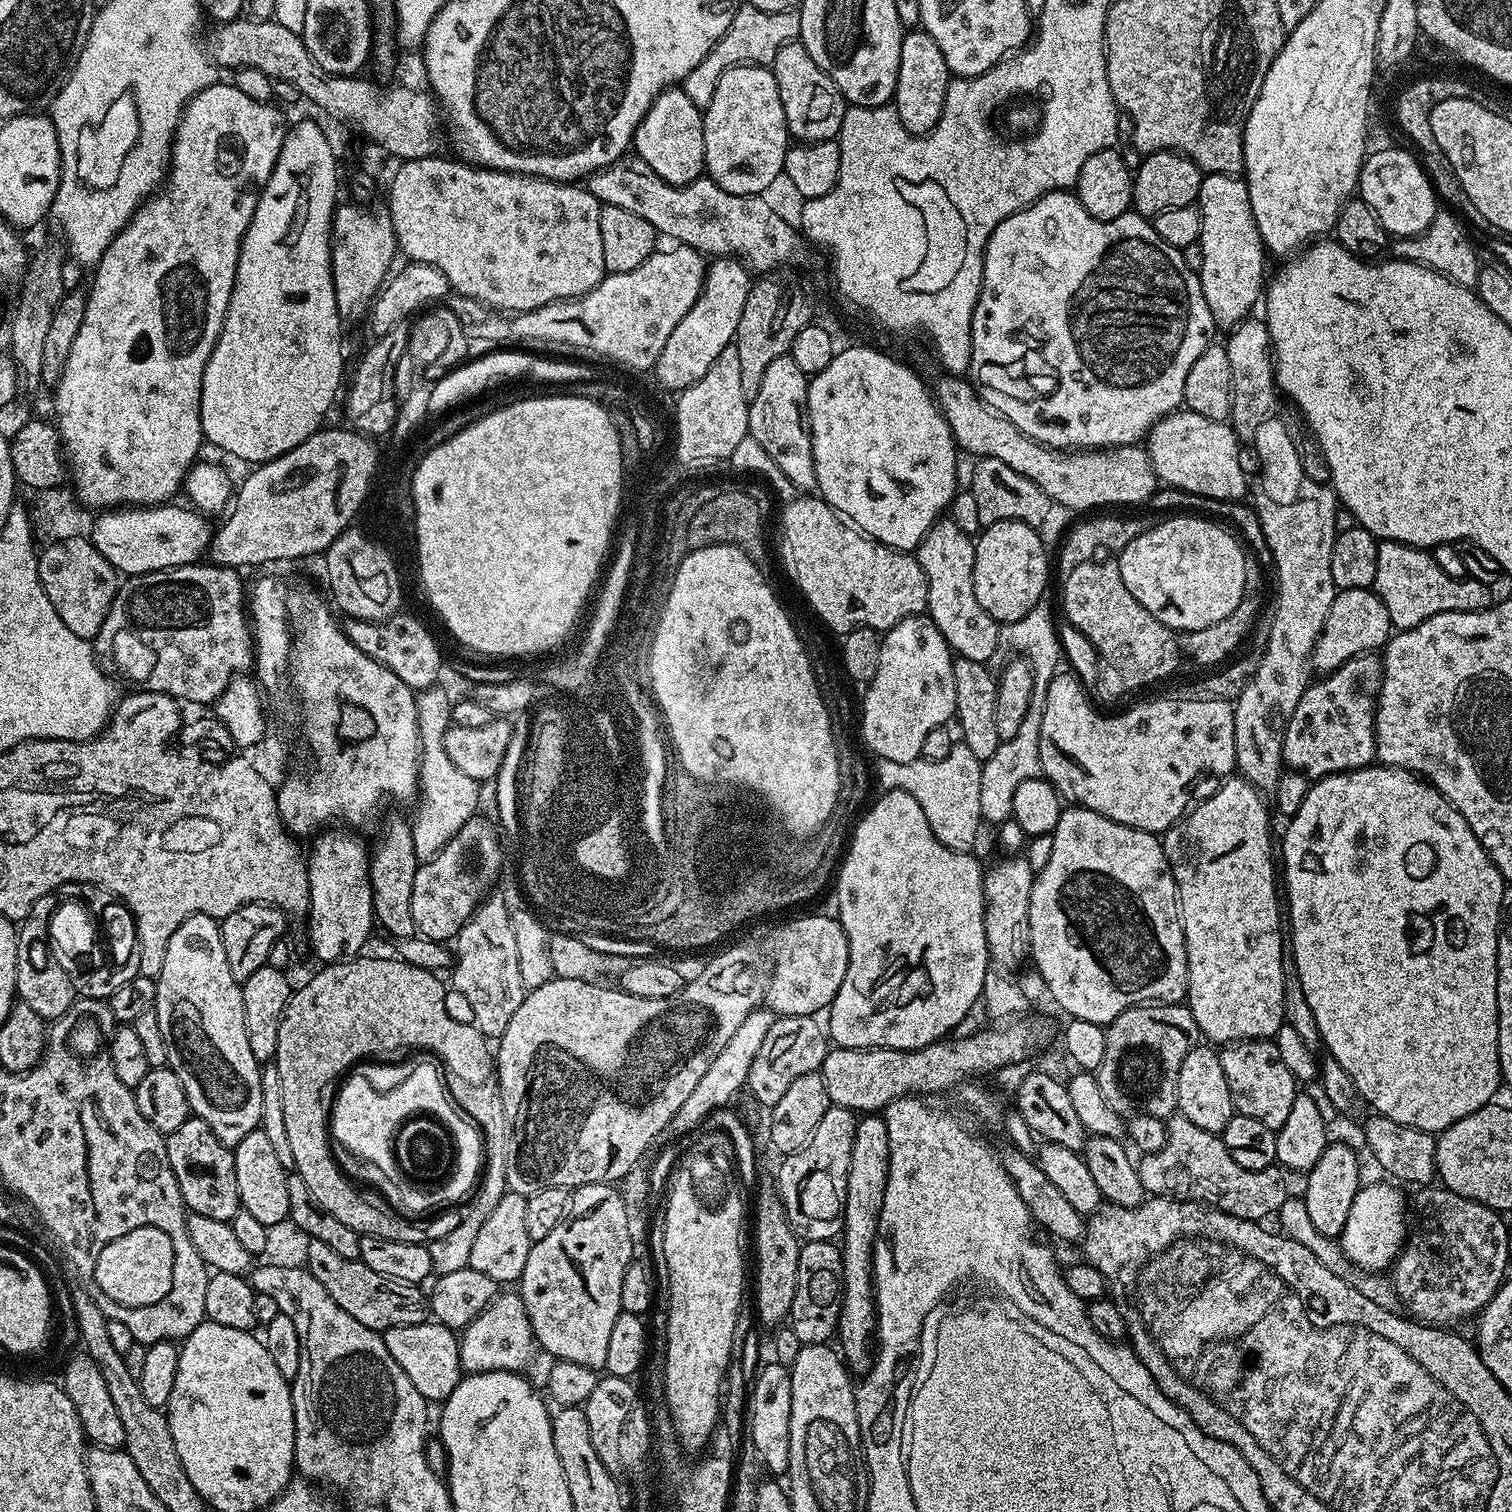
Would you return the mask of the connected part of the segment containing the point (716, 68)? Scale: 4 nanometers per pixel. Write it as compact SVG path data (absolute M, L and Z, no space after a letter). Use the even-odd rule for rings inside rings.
M744 2L744 5L737 7L732 13L732 21L722 34L722 38L710 50L710 54L682 82L682 87L686 98L694 102L694 106L706 109L710 106L710 98L716 89L718 78L727 68L737 68L740 64L759 64L761 66L770 66L782 50L782 46L793 43L800 35L800 14L799 11L791 12L767 12L758 10L750 2Z

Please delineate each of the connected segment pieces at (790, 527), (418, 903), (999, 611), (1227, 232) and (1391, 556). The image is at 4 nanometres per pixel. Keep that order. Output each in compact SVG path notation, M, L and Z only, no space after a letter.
M800 494L795 500L791 500L783 505L784 513L780 516L780 556L784 559L784 568L792 575L794 583L800 587L802 595L808 599L808 604L820 615L820 620L824 624L829 624L837 634L853 632L856 628L874 628L877 630L887 630L893 628L898 622L902 622L908 616L919 616L928 607L928 579L922 570L920 563L916 561L912 552L900 552L897 548L886 546L882 542L864 535L859 528L853 526L840 513L828 505L823 498L816 494Z
M468 820L432 860L416 869L412 913L417 933L425 940L451 941L495 889L503 864L504 852L491 822Z
M994 522L975 537L974 598L982 610L1003 626L1026 618L1030 610L1045 599L1044 587L1048 584L1048 552L1037 529L1026 522Z
M1207 173L1200 187L1198 207L1202 214L1202 230L1198 243L1202 246L1202 270L1198 274L1206 306L1210 306L1213 325L1231 330L1249 319L1252 307L1259 305L1266 288L1264 256L1266 249L1250 210L1248 183L1240 176Z
M1392 540L1378 543L1378 574L1374 574L1372 588L1386 606L1393 629L1413 628L1426 618L1443 612L1481 612L1492 607L1493 589L1489 585L1471 578L1455 580L1438 566L1435 555L1410 544L1396 544Z

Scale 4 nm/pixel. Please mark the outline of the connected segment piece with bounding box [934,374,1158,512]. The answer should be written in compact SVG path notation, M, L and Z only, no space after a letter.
M951 374L941 375L941 380L937 382L936 388L934 384L934 399L940 406L940 413L946 418L946 422L950 426L952 436L956 440L957 449L961 453L969 452L972 458L998 458L998 462L1006 462L1006 466L1011 466L1012 469L1018 470L1018 474L1026 474L1026 478L1030 478L1030 482L1034 482L1038 486L1042 486L1042 490L1050 499L1053 505L1059 506L1060 504L1064 508L1073 508L1076 512L1084 512L1087 508L1096 508L1092 510L1104 510L1107 504L1144 504L1152 495L1155 494L1156 488L1158 489L1158 481L1156 479L1156 471L1152 468L1152 463L1148 457L1147 451L1143 447L1136 444L1124 444L1120 448L1106 448L1103 450L1061 450L1059 448L1048 448L1045 444L1040 444L1037 440L1031 440L1026 434L1022 434L1022 430L1018 430L1018 426L1014 426L1014 422L1007 420L1001 412L991 408L988 405L987 400L983 399L981 393L977 391L975 387L967 379L959 376L953 376Z

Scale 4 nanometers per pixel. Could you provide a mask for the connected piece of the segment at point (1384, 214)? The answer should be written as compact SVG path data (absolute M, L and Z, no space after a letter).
M1380 148L1369 151L1364 157L1364 165L1360 168L1360 182L1358 185L1358 196L1359 199L1366 202L1366 206L1370 206L1370 210L1374 210L1374 214L1378 214L1378 222L1382 222L1382 226L1387 230L1389 237L1392 238L1403 238L1405 236L1420 236L1426 230L1426 226L1430 226L1430 222L1436 217L1438 211L1438 195L1436 189L1433 187L1433 182L1430 179L1428 173L1425 171L1425 165L1421 163L1419 159L1417 161L1410 153L1404 148Z

